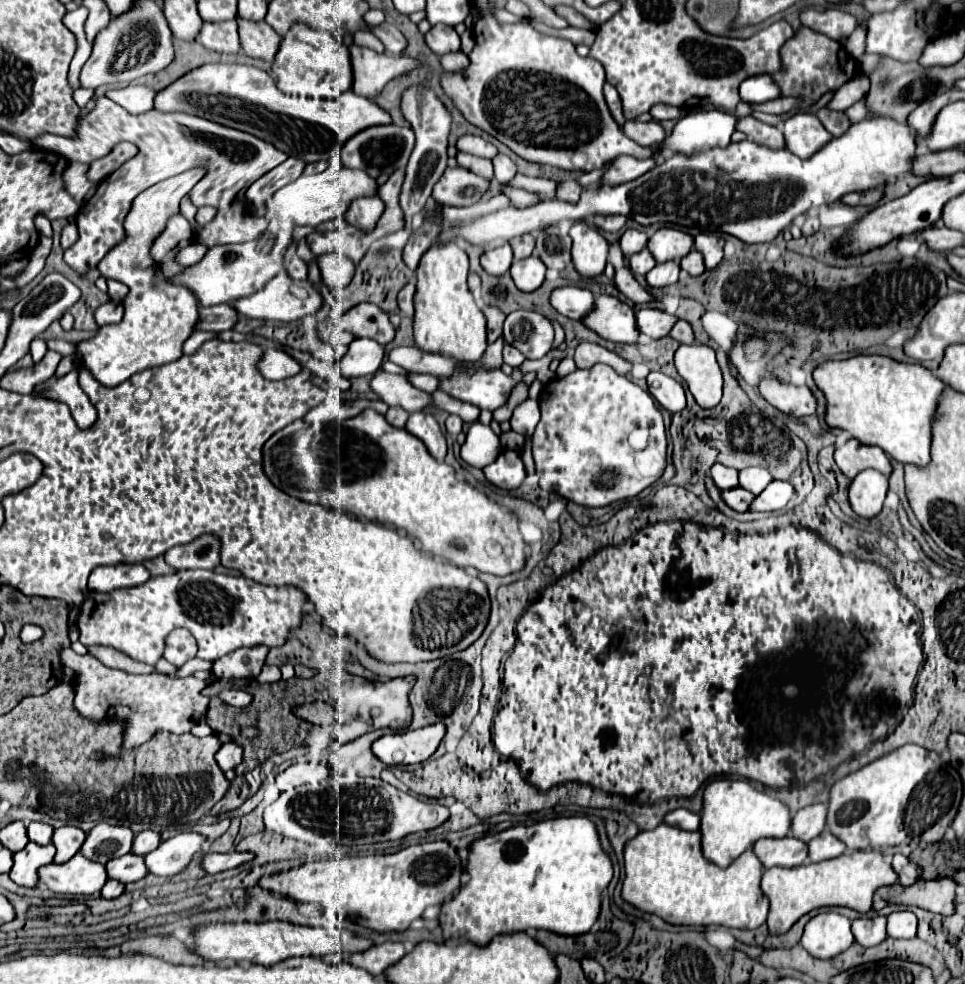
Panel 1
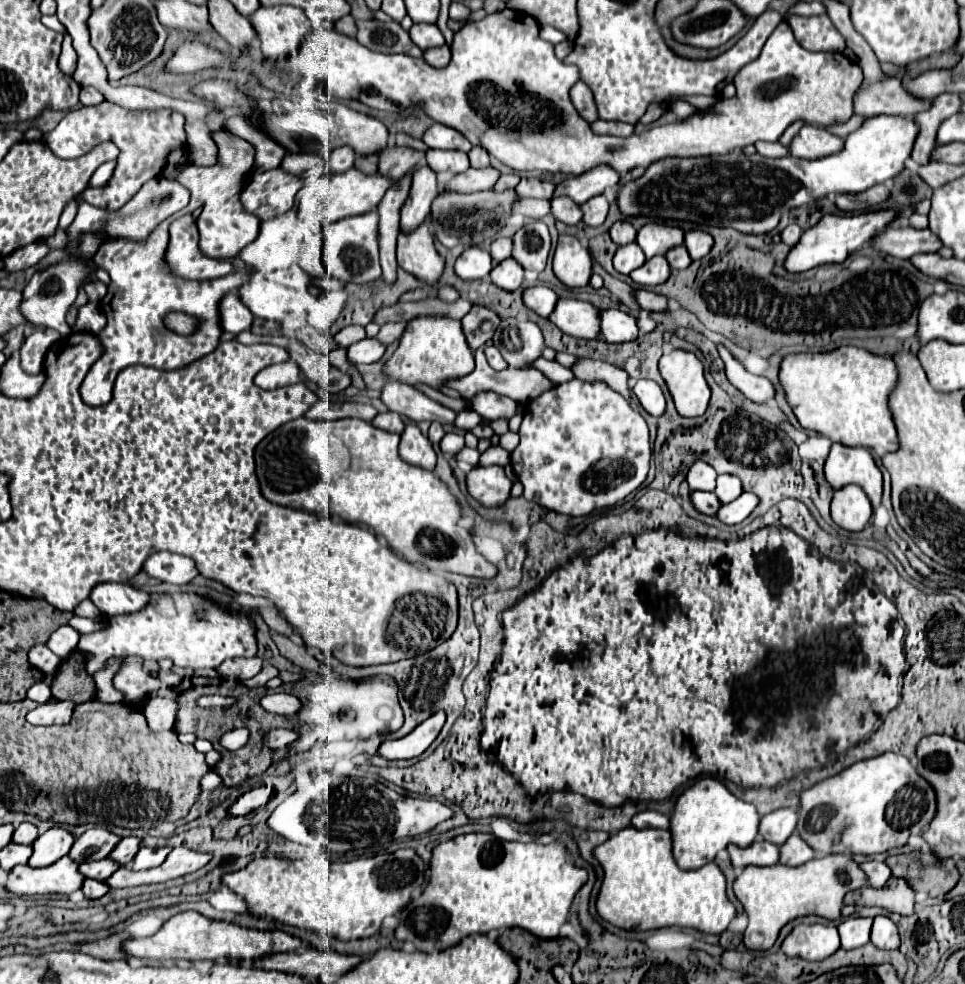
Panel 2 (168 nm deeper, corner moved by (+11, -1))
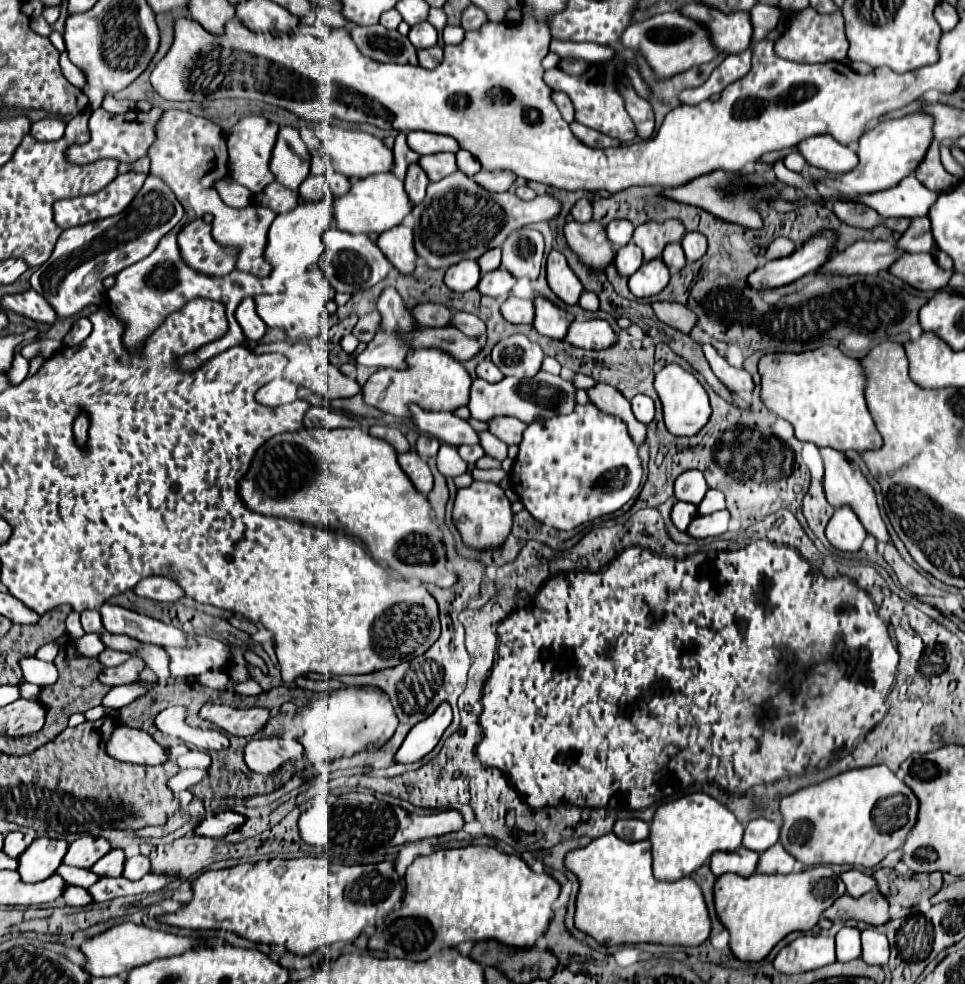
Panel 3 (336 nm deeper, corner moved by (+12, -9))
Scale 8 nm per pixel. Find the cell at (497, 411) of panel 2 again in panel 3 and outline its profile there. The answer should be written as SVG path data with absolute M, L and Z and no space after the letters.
M498 416L498 418L488 420L488 430L506 444L518 444L522 440L524 428L526 424L512 416Z

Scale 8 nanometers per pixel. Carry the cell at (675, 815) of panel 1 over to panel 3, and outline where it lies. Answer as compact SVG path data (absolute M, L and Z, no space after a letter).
M618 820L614 824L614 834L624 840L646 840L650 836L650 826L644 820Z

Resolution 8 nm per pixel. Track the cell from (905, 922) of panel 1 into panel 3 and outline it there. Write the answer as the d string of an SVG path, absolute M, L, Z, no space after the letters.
M870 926L862 932L862 960L884 966L890 958L890 944L882 930Z

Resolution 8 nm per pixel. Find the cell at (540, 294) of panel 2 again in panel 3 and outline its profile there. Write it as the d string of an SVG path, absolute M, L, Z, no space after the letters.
M510 296L502 304L502 316L512 324L534 324L534 300L522 300L516 296Z

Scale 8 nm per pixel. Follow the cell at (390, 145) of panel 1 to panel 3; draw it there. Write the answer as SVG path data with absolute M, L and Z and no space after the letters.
M330 172L326 174L326 182L330 186L330 194L338 196L338 194L346 194L346 190L350 190L350 180L344 174L338 172Z

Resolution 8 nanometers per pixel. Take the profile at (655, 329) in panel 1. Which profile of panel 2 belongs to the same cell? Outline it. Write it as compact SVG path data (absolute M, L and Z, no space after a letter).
M603 310L601 316L601 340L613 344L621 344L621 342L631 342L637 338L639 328L633 316L629 316L627 312L621 310Z

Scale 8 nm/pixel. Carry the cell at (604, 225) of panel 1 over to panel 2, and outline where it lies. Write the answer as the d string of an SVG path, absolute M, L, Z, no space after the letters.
M603 194L587 200L585 204L581 204L581 210L583 210L583 222L589 224L589 226L601 226L607 212L609 212L609 202Z

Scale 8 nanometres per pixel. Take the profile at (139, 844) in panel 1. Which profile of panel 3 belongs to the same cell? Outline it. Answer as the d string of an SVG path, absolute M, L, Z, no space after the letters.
M110 850L110 854L106 854L106 858L100 858L92 870L98 872L98 876L120 876L124 872L124 862L126 856L122 850Z

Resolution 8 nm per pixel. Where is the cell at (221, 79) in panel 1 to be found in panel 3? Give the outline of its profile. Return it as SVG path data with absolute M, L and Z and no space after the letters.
M300 120L300 136L304 142L310 142L310 134L318 134L320 140L322 140L322 152L324 156L330 160L332 168L336 172L342 172L346 174L348 178L350 176L356 176L356 178L366 178L370 174L376 174L376 172L390 172L390 166L392 166L392 150L386 148L386 144L368 134L368 132L350 132L350 130L344 130L340 126L334 126L334 124L316 124L316 122L306 122L306 120Z

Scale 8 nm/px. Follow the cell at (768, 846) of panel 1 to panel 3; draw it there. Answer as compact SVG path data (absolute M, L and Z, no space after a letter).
M738 848L734 852L722 852L722 854L714 854L710 868L716 876L722 876L726 872L736 872L740 876L752 876L758 868L758 860L760 854L748 848Z

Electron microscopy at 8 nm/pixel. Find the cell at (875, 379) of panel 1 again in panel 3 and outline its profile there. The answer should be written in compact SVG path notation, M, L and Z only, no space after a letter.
M822 346L812 352L802 354L766 354L760 358L758 372L762 376L762 402L768 406L768 410L776 412L784 420L788 420L794 426L794 434L802 442L814 442L816 446L830 446L840 452L856 450L878 450L882 448L882 436L876 430L876 424L872 420L872 414L866 404L866 370L860 364L860 360L850 358L842 354L834 346Z

